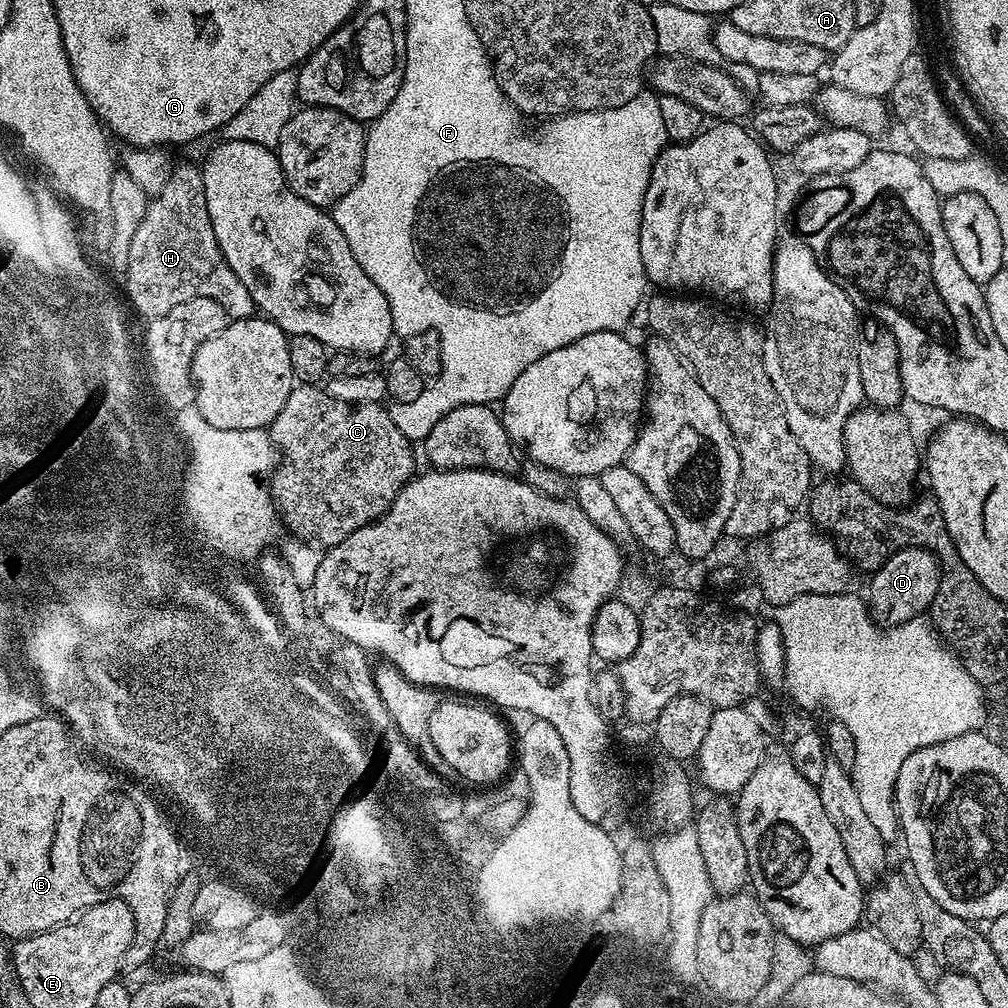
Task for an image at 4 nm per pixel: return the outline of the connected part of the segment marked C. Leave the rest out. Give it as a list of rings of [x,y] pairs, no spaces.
[[[297,383],[293,387],[290,398],[286,398],[286,406],[282,406],[282,414],[278,414],[278,418],[274,418],[274,422],[270,426],[270,435],[278,453],[276,471],[270,477],[270,495],[275,511],[277,513],[280,511],[285,526],[294,535],[301,536],[301,541],[311,542],[324,550],[333,548],[338,542],[342,542],[347,536],[354,534],[354,530],[362,530],[362,526],[372,524],[380,519],[387,512],[389,506],[396,501],[396,495],[403,490],[404,485],[413,479],[418,472],[416,456],[412,453],[413,441],[408,440],[406,434],[402,434],[402,430],[398,430],[398,426],[394,426],[394,418],[390,418],[388,408],[383,403],[351,404],[350,402],[342,402],[331,396],[323,387],[314,384]]]

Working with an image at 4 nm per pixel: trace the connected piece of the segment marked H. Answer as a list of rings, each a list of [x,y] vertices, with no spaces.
[[[177,163],[170,178],[166,178],[166,186],[149,199],[146,214],[142,222],[138,222],[138,230],[134,230],[134,238],[130,238],[128,269],[122,274],[122,288],[125,293],[128,291],[127,303],[132,303],[144,318],[164,315],[172,307],[194,298],[210,298],[218,302],[232,320],[247,320],[257,311],[246,286],[242,286],[242,282],[238,282],[238,274],[230,270],[218,246],[218,238],[214,238],[214,226],[206,210],[204,174],[197,165],[195,168],[192,164]]]

